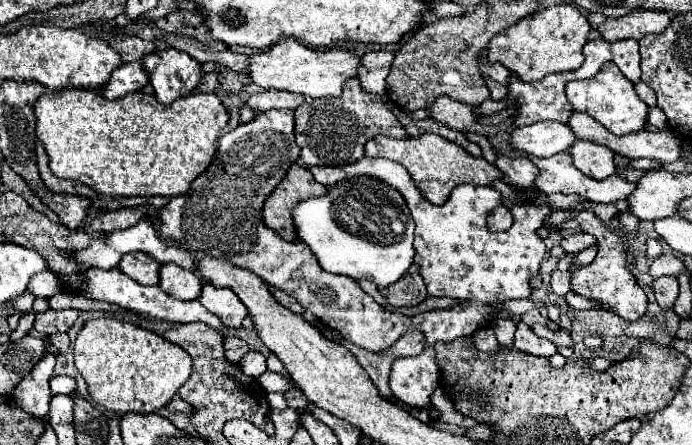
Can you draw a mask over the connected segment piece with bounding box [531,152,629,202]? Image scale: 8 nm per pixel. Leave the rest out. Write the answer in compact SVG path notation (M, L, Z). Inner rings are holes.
M561 152L557 156L549 158L531 158L541 174L537 178L537 188L543 194L579 194L591 202L615 202L629 198L629 182L619 178L617 174L605 178L605 180L593 180L585 174L581 174L571 156L567 152Z

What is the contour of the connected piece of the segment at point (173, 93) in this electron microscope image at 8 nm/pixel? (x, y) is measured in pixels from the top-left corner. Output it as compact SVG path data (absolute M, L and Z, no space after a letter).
M173 48L145 54L141 64L149 74L149 84L155 90L153 94L161 104L171 104L177 98L191 94L203 76L197 60Z

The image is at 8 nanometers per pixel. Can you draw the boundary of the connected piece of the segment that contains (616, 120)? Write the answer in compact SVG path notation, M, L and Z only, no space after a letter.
M607 62L599 74L591 80L581 80L581 82L567 82L567 98L573 106L575 112L585 112L591 118L595 118L599 124L603 124L611 134L615 136L625 136L631 132L639 132L647 124L647 114L649 106L637 96L633 82L629 82L617 66Z

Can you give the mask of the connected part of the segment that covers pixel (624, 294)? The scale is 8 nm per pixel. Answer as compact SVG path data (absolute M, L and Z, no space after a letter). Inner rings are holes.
M557 210L548 216L546 226L558 228L572 218L579 222L583 232L589 232L589 234L593 234L597 238L597 256L589 266L573 270L573 274L571 274L571 290L575 294L585 296L585 298L599 302L603 301L609 310L617 312L627 322L639 320L647 310L648 299L642 288L635 282L635 276L631 274L631 270L627 268L627 252L629 252L627 238L623 234L611 230L609 226L605 226L593 212L587 212L587 210L578 213L569 210Z

